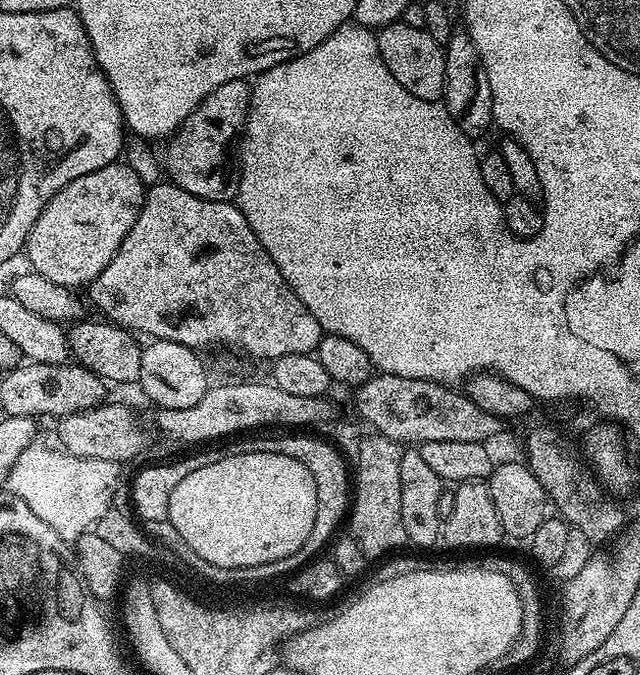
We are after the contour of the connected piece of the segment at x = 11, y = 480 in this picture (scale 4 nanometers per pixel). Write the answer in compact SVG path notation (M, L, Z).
M33 442L18 454L18 460L8 475L7 491L22 498L54 534L66 542L75 542L84 532L93 531L94 525L113 507L112 495L120 480L121 465L102 462L98 458L78 458L59 447L47 448Z

